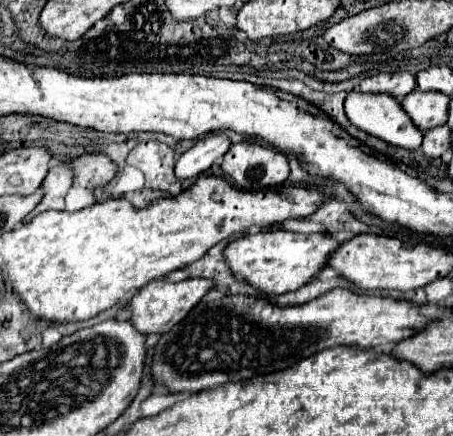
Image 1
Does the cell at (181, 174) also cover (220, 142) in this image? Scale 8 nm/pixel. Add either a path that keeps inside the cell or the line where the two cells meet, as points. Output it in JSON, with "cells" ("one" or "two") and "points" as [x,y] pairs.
{"cells":"one","points":[[190,158]]}

